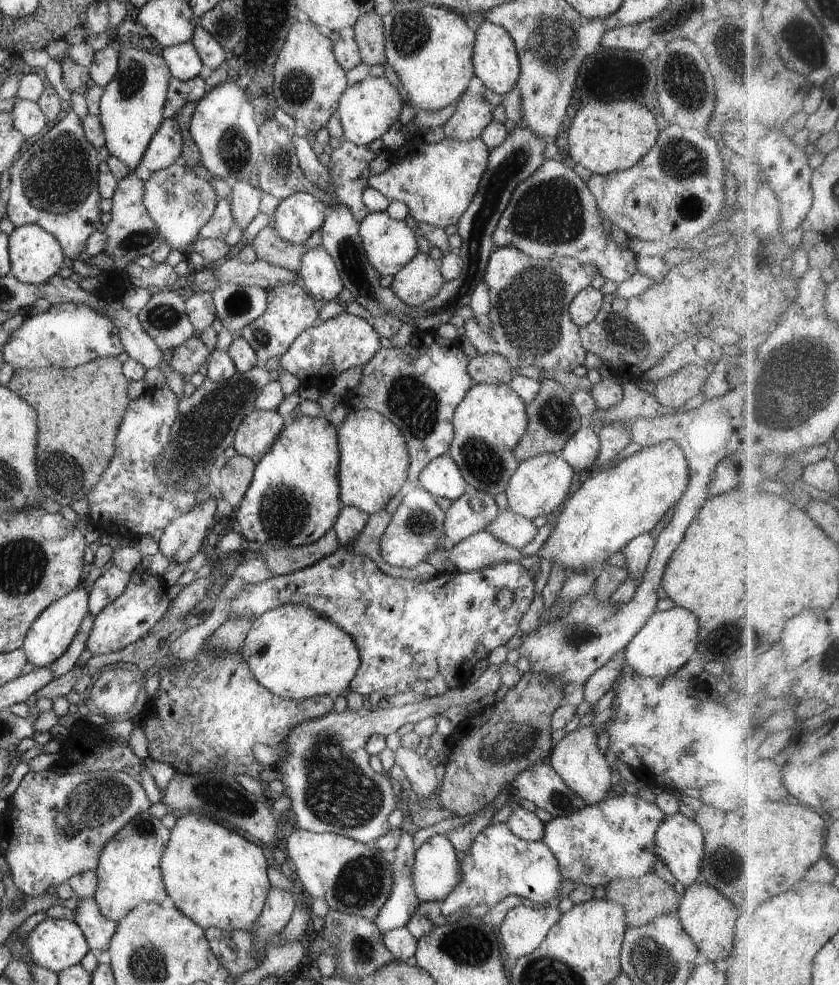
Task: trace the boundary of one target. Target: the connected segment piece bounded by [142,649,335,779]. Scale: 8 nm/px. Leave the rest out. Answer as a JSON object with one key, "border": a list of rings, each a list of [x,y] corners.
{"border":[[[200,650],[191,665],[179,665],[178,672],[172,672],[167,667],[162,666],[162,670],[154,671],[160,676],[160,688],[153,697],[154,702],[150,703],[150,712],[146,714],[146,720],[142,724],[145,739],[148,744],[147,751],[150,759],[168,763],[175,772],[186,774],[204,774],[210,772],[220,757],[226,760],[226,774],[230,776],[247,775],[254,779],[259,778],[260,772],[266,768],[258,758],[254,756],[256,744],[275,746],[285,742],[288,734],[298,726],[308,720],[324,718],[328,712],[333,711],[335,700],[333,696],[314,696],[306,700],[284,700],[262,688],[256,678],[254,678],[248,664],[240,658],[237,652],[228,652],[218,656],[216,652]]]}

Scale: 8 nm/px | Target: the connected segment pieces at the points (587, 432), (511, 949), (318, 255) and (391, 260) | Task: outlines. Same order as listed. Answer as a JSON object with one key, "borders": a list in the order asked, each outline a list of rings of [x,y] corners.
{"borders":[[[[580,428],[566,442],[558,456],[576,470],[584,470],[596,463],[600,449],[597,432],[592,428]]],[[[531,905],[512,908],[497,931],[502,950],[512,958],[526,957],[544,942],[560,916],[558,908],[549,906],[540,910]]],[[[322,245],[304,254],[298,275],[299,283],[319,304],[338,297],[344,288],[334,260]]],[[[369,212],[369,214],[359,222],[359,234],[362,248],[368,262],[381,277],[386,275],[396,275],[416,254],[418,246],[416,236],[412,228],[405,220],[394,220],[390,218],[388,212]]]]}

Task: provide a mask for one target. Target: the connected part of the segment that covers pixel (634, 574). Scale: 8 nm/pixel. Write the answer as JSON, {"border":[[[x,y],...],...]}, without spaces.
{"border":[[[645,533],[630,540],[622,548],[621,552],[626,560],[624,568],[628,572],[630,580],[641,580],[643,578],[654,546],[656,546],[656,538],[652,538],[650,533]]]}

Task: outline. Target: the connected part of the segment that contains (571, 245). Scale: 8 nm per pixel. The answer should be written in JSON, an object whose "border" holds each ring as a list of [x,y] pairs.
{"border":[[[545,159],[529,178],[514,188],[507,208],[492,234],[492,242],[498,247],[516,248],[534,259],[551,260],[556,256],[562,256],[578,260],[581,264],[592,264],[598,268],[598,273],[606,281],[611,280],[617,285],[637,273],[635,254],[631,253],[626,244],[617,244],[604,232],[596,200],[588,190],[586,182],[583,182],[572,168],[564,166],[562,161]]]}

